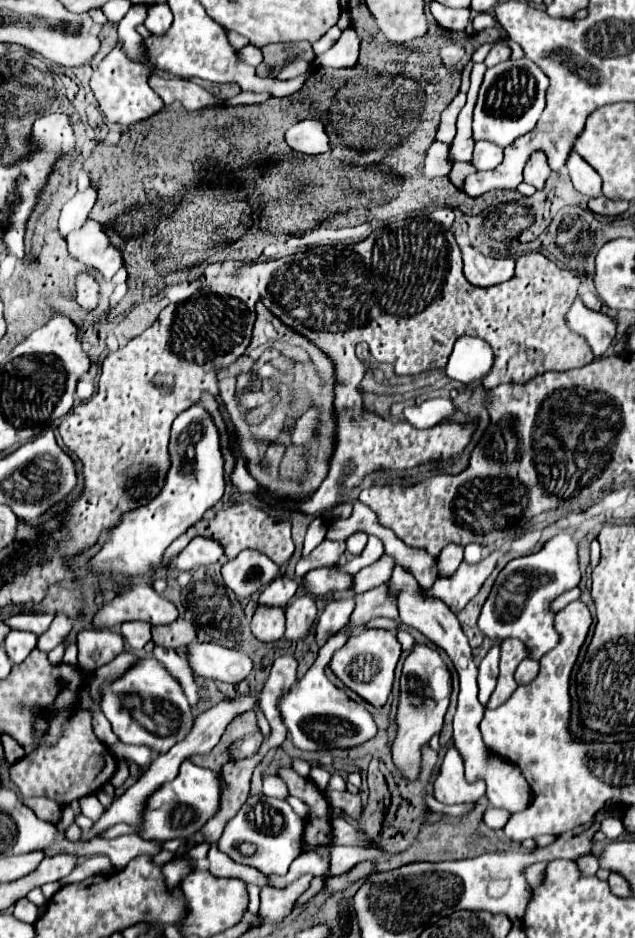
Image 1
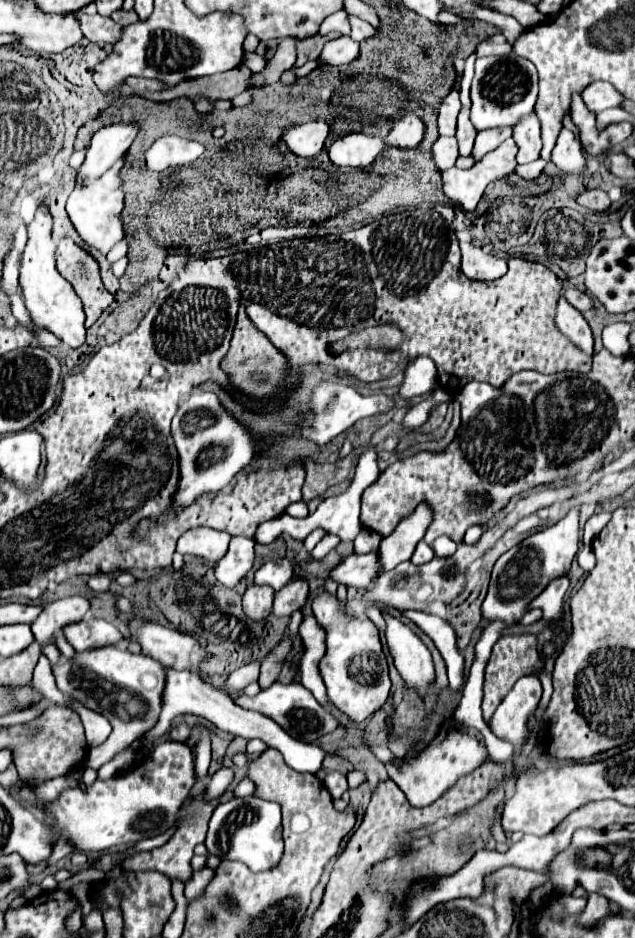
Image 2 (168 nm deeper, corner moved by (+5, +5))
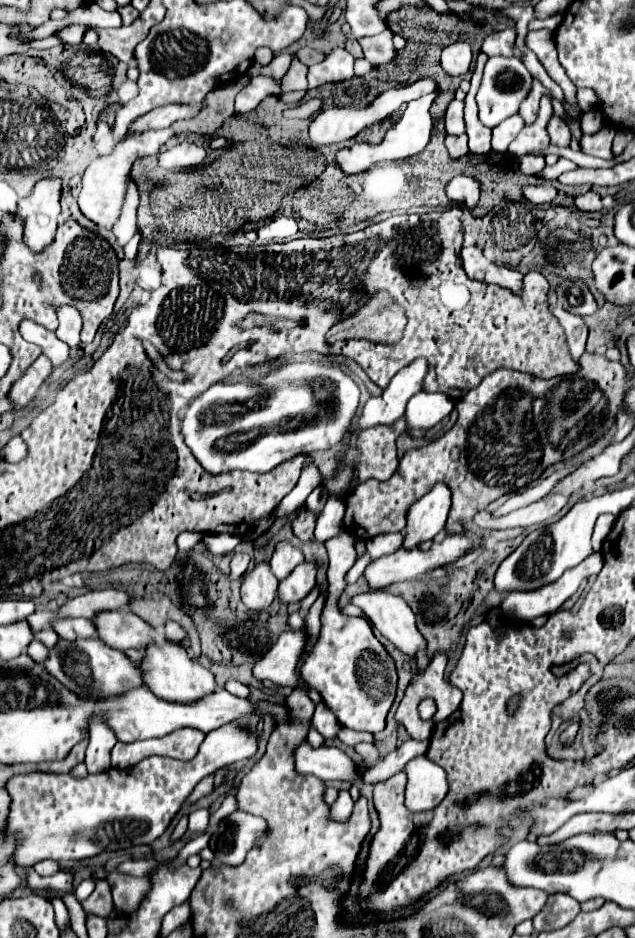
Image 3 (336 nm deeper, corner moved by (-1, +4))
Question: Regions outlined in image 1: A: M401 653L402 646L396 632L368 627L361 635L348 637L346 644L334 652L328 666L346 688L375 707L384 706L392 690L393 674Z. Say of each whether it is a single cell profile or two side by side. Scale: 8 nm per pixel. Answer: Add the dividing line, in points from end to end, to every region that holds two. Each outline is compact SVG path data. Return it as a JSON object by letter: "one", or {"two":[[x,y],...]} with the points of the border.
{"A":"one"}

